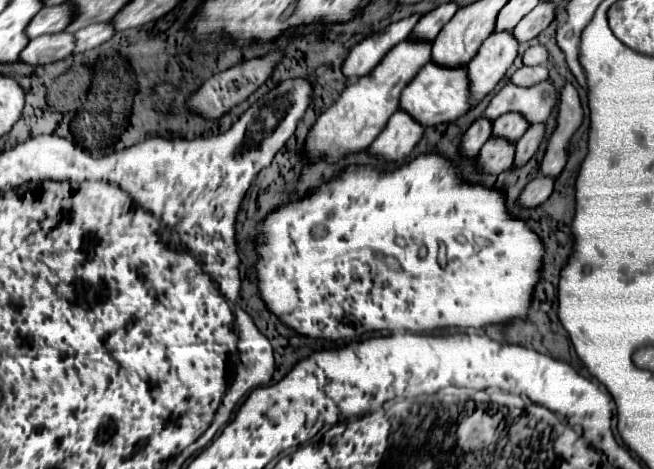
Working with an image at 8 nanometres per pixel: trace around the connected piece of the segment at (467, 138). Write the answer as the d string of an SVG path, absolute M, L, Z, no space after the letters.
M486 116L478 118L472 122L472 126L464 132L462 136L462 154L464 156L476 156L482 148L482 144L490 138L492 134L492 120L486 120Z

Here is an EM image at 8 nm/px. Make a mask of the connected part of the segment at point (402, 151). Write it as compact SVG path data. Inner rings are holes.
M398 108L398 112L390 116L380 136L372 142L370 152L386 160L402 160L406 154L414 150L420 136L422 136L422 124L416 122L408 112Z

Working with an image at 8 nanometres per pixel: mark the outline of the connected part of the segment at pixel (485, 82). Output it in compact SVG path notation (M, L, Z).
M494 32L484 40L478 54L468 62L468 76L472 82L472 106L476 106L506 74L518 56L518 40L510 32Z

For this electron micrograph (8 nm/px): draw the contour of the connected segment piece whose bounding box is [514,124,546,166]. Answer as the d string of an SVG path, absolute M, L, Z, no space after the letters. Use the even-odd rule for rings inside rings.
M534 124L526 130L526 134L516 142L516 160L514 166L522 166L526 164L538 150L542 138L546 132L546 124Z

